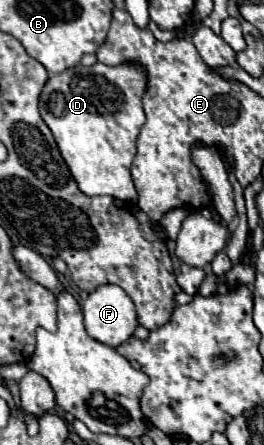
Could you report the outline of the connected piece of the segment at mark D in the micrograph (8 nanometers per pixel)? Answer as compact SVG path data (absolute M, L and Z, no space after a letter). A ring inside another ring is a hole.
M122 62L118 66L74 66L48 78L40 94L40 114L52 130L58 150L68 164L78 188L86 196L114 196L136 200L130 166L136 156L136 136L146 122L142 98L148 76L140 64Z

